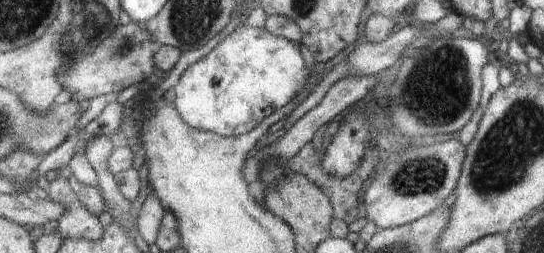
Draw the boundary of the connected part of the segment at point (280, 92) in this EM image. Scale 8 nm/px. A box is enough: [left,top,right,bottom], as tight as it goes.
[169,20,310,137]

